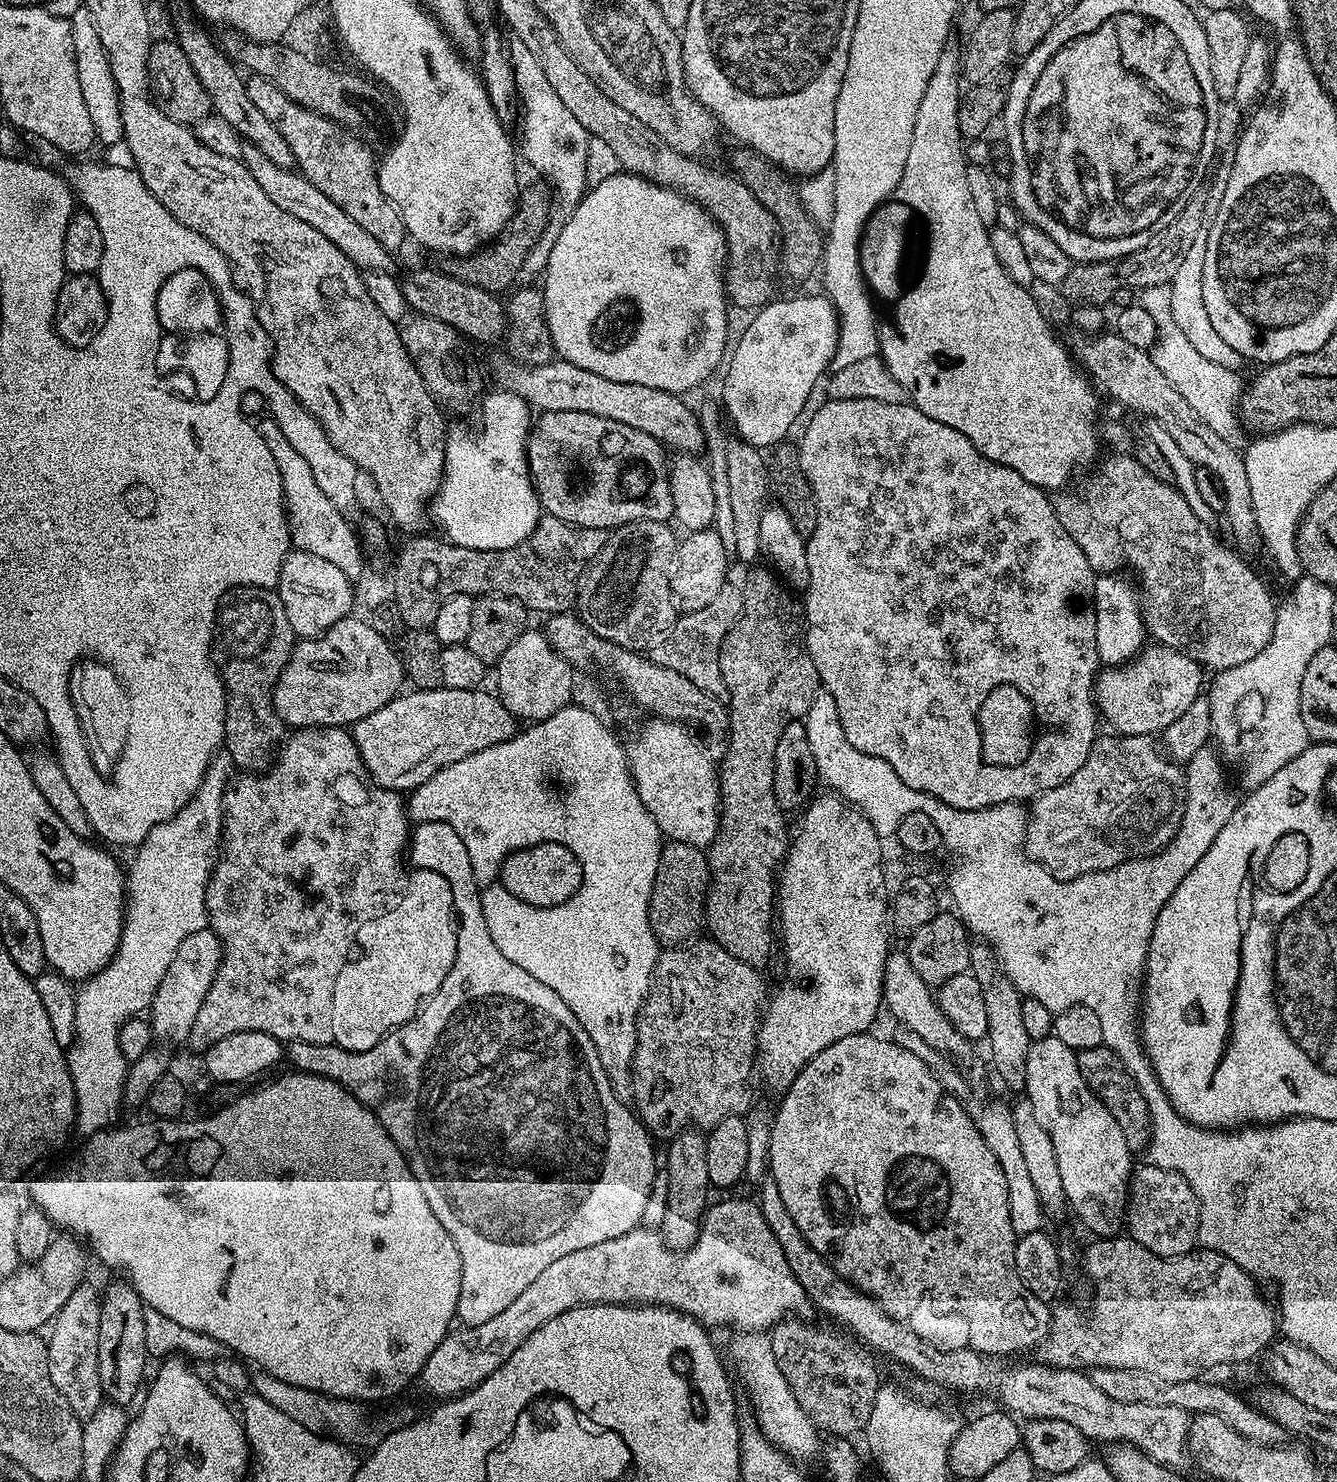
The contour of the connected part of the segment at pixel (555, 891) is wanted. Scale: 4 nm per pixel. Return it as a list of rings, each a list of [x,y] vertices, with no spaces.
[[[546,842],[529,848],[518,849],[509,853],[501,864],[499,887],[510,890],[514,898],[531,904],[535,908],[556,906],[575,896],[580,885],[584,883],[582,866],[564,845]]]

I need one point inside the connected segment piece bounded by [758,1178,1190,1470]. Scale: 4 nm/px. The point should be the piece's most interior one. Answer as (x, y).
(1036, 1390)

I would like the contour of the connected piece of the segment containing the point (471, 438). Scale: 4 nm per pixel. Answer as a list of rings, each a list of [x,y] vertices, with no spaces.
[[[495,390],[480,404],[480,429],[476,432],[464,424],[447,429],[444,442],[444,478],[430,501],[430,516],[445,532],[447,543],[470,550],[501,552],[518,546],[536,528],[542,515],[540,497],[528,475],[528,434],[534,423],[533,409],[513,392]]]

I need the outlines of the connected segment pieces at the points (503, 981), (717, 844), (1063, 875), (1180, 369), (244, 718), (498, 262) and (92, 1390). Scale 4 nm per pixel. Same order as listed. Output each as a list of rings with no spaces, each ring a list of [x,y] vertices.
[[[446,822],[417,823],[410,832],[410,860],[413,869],[425,868],[434,870],[434,874],[442,874],[446,882],[450,882],[450,894],[454,898],[452,907],[456,922],[456,957],[450,974],[438,986],[434,995],[424,1000],[422,1007],[404,1025],[388,1032],[376,1046],[361,1052],[332,1045],[315,1045],[314,1042],[291,1041],[287,1045],[288,1056],[292,1059],[291,1067],[298,1072],[309,1072],[315,1076],[325,1076],[338,1082],[358,1098],[380,1119],[380,1124],[390,1134],[398,1150],[406,1158],[412,1171],[412,1177],[422,1186],[422,1194],[426,1194],[426,1202],[430,1202],[430,1210],[434,1210],[434,1218],[446,1226],[450,1238],[454,1238],[454,1246],[458,1246],[458,1254],[462,1258],[462,1290],[458,1290],[458,1306],[456,1320],[461,1325],[473,1328],[482,1326],[494,1314],[502,1314],[550,1262],[570,1254],[570,1250],[583,1250],[585,1246],[598,1246],[598,1242],[606,1242],[609,1238],[619,1238],[630,1230],[641,1227],[644,1211],[648,1208],[648,1199],[652,1196],[652,1183],[658,1172],[658,1156],[652,1149],[653,1137],[647,1128],[640,1123],[637,1113],[628,1108],[616,1097],[617,1089],[610,1082],[606,1070],[602,1070],[602,1062],[598,1062],[598,1050],[594,1050],[594,1042],[590,1042],[590,1034],[582,1030],[578,1018],[538,978],[526,974],[522,966],[514,966],[498,946],[490,938],[490,930],[486,930],[486,914],[482,914],[480,893],[482,888],[474,880],[473,867],[470,866],[470,855],[466,852],[465,843],[459,838],[457,831]]]
[[[767,567],[755,568],[742,583],[742,614],[730,634],[726,634],[720,651],[720,669],[728,687],[728,739],[723,749],[724,761],[718,764],[720,828],[716,831],[714,842],[706,849],[710,883],[708,894],[704,897],[704,923],[707,935],[730,955],[747,964],[761,966],[772,952],[774,905],[778,900],[777,876],[790,843],[790,828],[784,825],[786,813],[774,798],[774,746],[778,746],[778,734],[786,730],[789,722],[808,713],[810,702],[820,688],[820,679],[806,647],[806,625],[801,605],[781,583],[775,571]]]
[[[1097,735],[1078,774],[1070,774],[1062,786],[1054,786],[1054,790],[1046,790],[1031,801],[1024,851],[1058,880],[1073,880],[1087,872],[1113,868],[1124,860],[1154,856],[1172,841],[1182,822],[1186,802],[1183,767],[1158,750],[1157,741],[1151,736],[1108,735],[1112,736]]]
[[[1159,284],[1143,289],[1139,296],[1138,304],[1145,308],[1156,323],[1156,342],[1150,349],[1154,366],[1158,366],[1158,370],[1162,370],[1166,378],[1170,378],[1174,390],[1178,390],[1178,394],[1182,394],[1182,398],[1190,402],[1194,414],[1198,414],[1198,418],[1202,418],[1202,422],[1206,422],[1206,426],[1210,426],[1210,430],[1214,430],[1218,438],[1235,445],[1240,432],[1242,433],[1238,411],[1242,395],[1241,373],[1231,372],[1226,366],[1214,366],[1214,362],[1206,362],[1206,358],[1202,358],[1202,354],[1198,354],[1194,346],[1190,346],[1186,334],[1178,330],[1174,314],[1170,314],[1169,285]]]
[[[240,586],[231,594],[225,595],[218,609],[218,629],[220,633],[214,636],[214,663],[220,673],[220,679],[224,682],[224,694],[227,696],[226,702],[226,722],[224,723],[224,742],[223,747],[232,755],[232,763],[237,769],[243,770],[248,774],[260,774],[271,765],[282,741],[286,736],[286,725],[280,721],[278,714],[272,705],[272,691],[278,682],[278,678],[282,674],[282,670],[288,665],[288,659],[292,656],[292,650],[297,643],[298,637],[294,634],[294,630],[290,626],[290,618],[286,618],[286,610],[282,606],[282,598],[279,591],[270,588],[249,588]]]
[[[539,183],[528,184],[525,188],[523,185],[519,189],[515,214],[491,244],[485,244],[477,252],[470,252],[466,256],[452,256],[445,259],[448,261],[442,264],[442,271],[462,282],[484,288],[487,292],[500,294],[503,293],[503,288],[511,289],[513,287],[512,279],[515,281],[519,277],[522,262],[526,262],[526,254],[530,254],[530,250],[534,250],[538,238],[542,238],[546,226],[554,216],[552,190],[547,183]]]
[[[89,1282],[80,1283],[66,1298],[62,1310],[50,1325],[46,1343],[48,1346],[48,1365],[50,1382],[58,1386],[58,1394],[70,1402],[70,1410],[81,1418],[94,1414],[104,1400],[104,1391],[98,1378],[98,1322],[100,1321],[101,1293]]]

